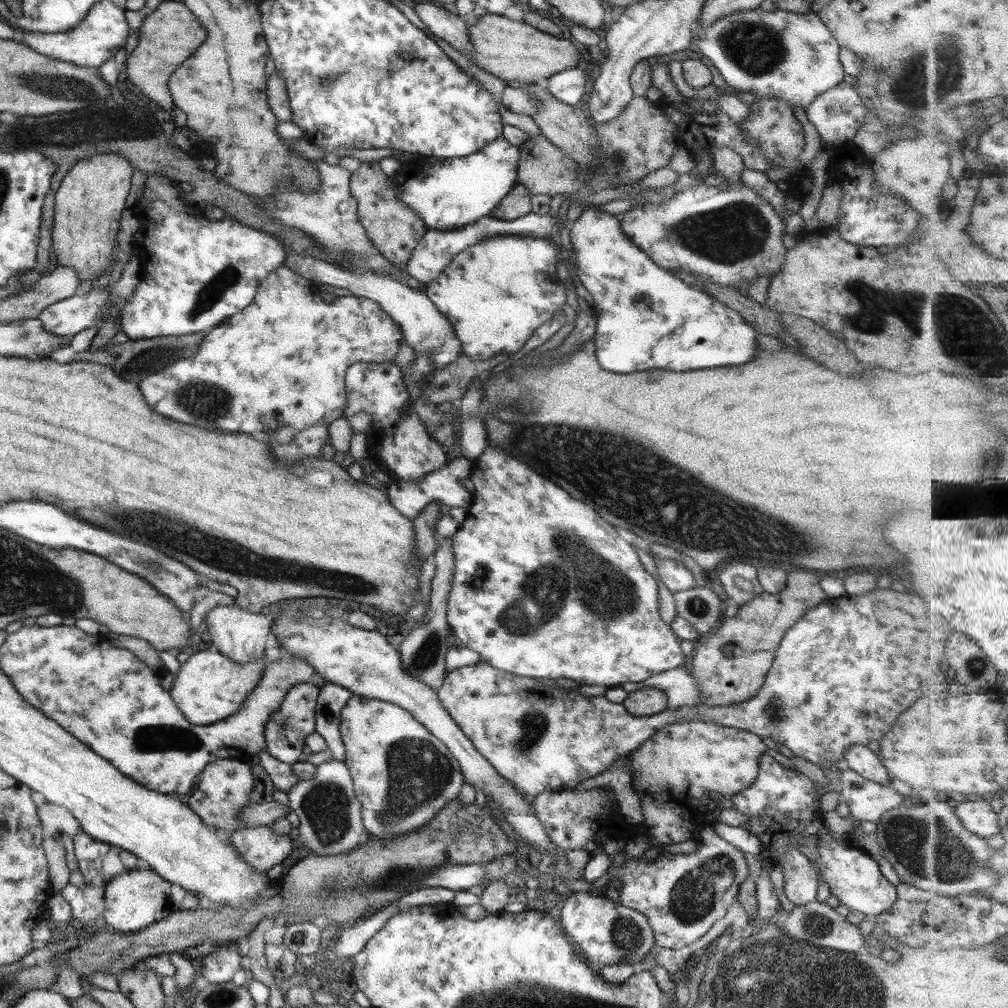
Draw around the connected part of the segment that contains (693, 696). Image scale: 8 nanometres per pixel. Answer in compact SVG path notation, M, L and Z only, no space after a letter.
M677 667L664 670L639 682L623 682L619 687L626 693L635 692L641 688L661 690L666 694L667 709L674 709L687 705L704 704L698 698L696 686L696 680L690 673L687 673L683 667Z

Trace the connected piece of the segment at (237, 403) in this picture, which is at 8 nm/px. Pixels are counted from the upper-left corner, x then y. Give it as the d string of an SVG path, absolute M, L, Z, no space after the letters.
M279 266L273 272L266 274L265 278L262 278L258 282L257 290L251 304L205 333L205 336L198 342L196 353L192 357L174 361L172 364L166 365L161 372L150 374L137 384L147 406L153 412L161 416L167 416L167 418L171 418L175 422L181 422L181 424L189 424L197 428L204 428L205 430L214 430L215 432L243 433L252 436L259 442L268 440L270 432L275 432L280 427L280 424L286 424L295 430L305 430L316 422L326 422L326 424L329 424L335 418L342 416L342 410L346 405L344 393L346 369L357 362L392 362L394 354L401 348L402 334L395 321L389 318L376 302L365 297L361 298L351 295L335 296L331 304L325 304L323 299L318 295L316 287L313 292L309 292L310 284L301 284L299 277L297 273L291 274L285 266Z

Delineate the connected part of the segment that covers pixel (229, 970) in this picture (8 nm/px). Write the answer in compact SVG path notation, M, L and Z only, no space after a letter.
M222 946L220 951L211 951L207 956L201 957L201 976L207 983L220 983L230 980L236 969L241 968L239 963L241 955L234 947Z

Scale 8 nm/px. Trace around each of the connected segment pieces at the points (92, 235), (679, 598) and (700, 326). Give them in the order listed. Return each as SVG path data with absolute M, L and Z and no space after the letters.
M110 152L84 158L65 174L54 192L51 248L55 266L72 266L79 281L97 281L97 276L115 256L115 236L132 173L133 167L127 160Z
M694 587L672 595L676 614L689 622L698 636L711 632L711 628L720 617L720 602L711 590Z
M587 206L583 209L580 217L569 224L569 228L576 276L592 296L593 302L595 302L595 312L599 314L596 318L596 331L592 341L594 342L596 359L603 370L617 372L617 374L641 372L641 370L647 370L647 368L663 368L663 370L673 370L673 372L685 372L685 370L701 370L701 368L717 368L717 366L741 366L741 364L756 358L756 352L759 347L755 342L756 332L754 328L749 326L747 321L741 320L739 314L734 313L728 306L722 305L717 299L714 299L707 293L695 290L687 285L687 282L682 279L681 275L663 270L660 266L651 262L651 259L621 232L617 216L605 211L599 211L595 209L595 206L592 208Z

